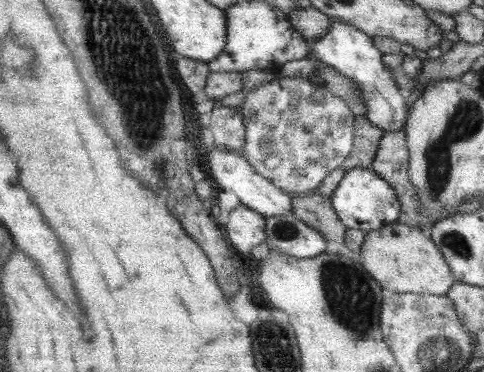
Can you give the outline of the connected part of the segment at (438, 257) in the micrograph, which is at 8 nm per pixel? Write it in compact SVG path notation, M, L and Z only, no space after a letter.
M397 222L366 233L361 258L364 267L385 290L445 296L457 282L442 249L435 244L429 231L421 227Z

